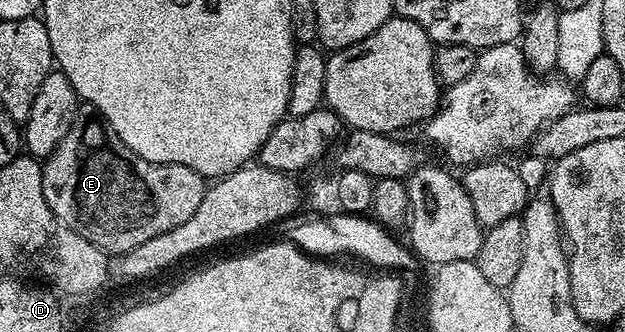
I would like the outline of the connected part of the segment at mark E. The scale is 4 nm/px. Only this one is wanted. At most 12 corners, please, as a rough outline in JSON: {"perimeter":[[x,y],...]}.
{"perimeter":[[100,117],[44,159],[43,196],[114,255],[179,228],[206,179]]}

